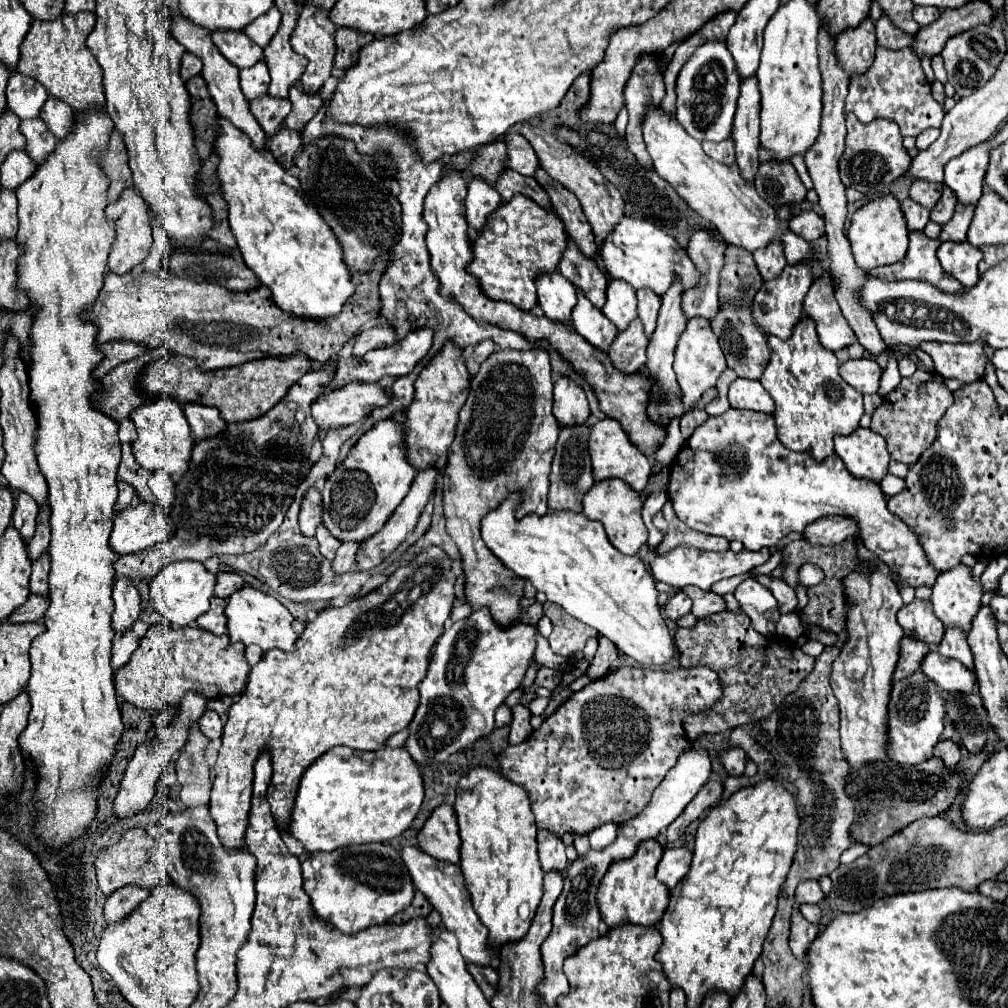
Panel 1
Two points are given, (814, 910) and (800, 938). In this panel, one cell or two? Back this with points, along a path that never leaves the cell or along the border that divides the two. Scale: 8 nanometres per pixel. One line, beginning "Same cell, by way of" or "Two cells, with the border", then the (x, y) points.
Two cells, with the border (798, 906), (800, 912), (803, 914), (803, 917), (806, 920), (808, 920), (808, 922), (812, 922), (812, 924), (818, 924), (820, 926)

